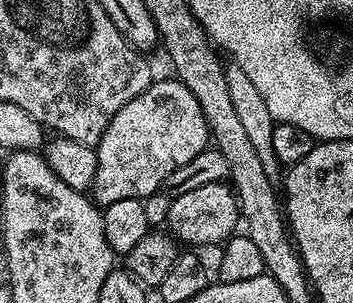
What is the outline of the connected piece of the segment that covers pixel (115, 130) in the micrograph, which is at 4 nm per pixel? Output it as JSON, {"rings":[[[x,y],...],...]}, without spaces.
{"rings":[[[168,76],[162,80],[155,80],[147,89],[135,96],[111,120],[111,124],[103,132],[101,141],[95,149],[97,153],[97,171],[91,187],[91,197],[98,207],[104,208],[115,204],[115,200],[128,198],[150,198],[152,194],[162,189],[163,183],[171,172],[183,168],[195,156],[202,154],[210,145],[211,135],[209,124],[203,116],[203,108],[192,92],[177,81],[176,77]]]}

